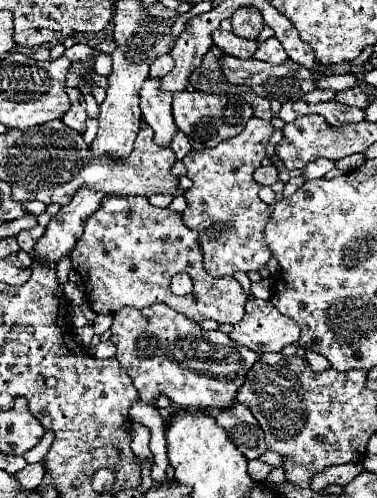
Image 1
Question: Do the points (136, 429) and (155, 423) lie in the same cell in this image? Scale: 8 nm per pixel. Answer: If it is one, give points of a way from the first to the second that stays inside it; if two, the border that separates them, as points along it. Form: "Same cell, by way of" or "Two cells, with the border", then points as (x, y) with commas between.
Two cells, with the border (132, 423), (142, 424), (143, 426), (149, 428), (149, 430), (151, 431), (150, 449), (154, 456), (153, 465)

